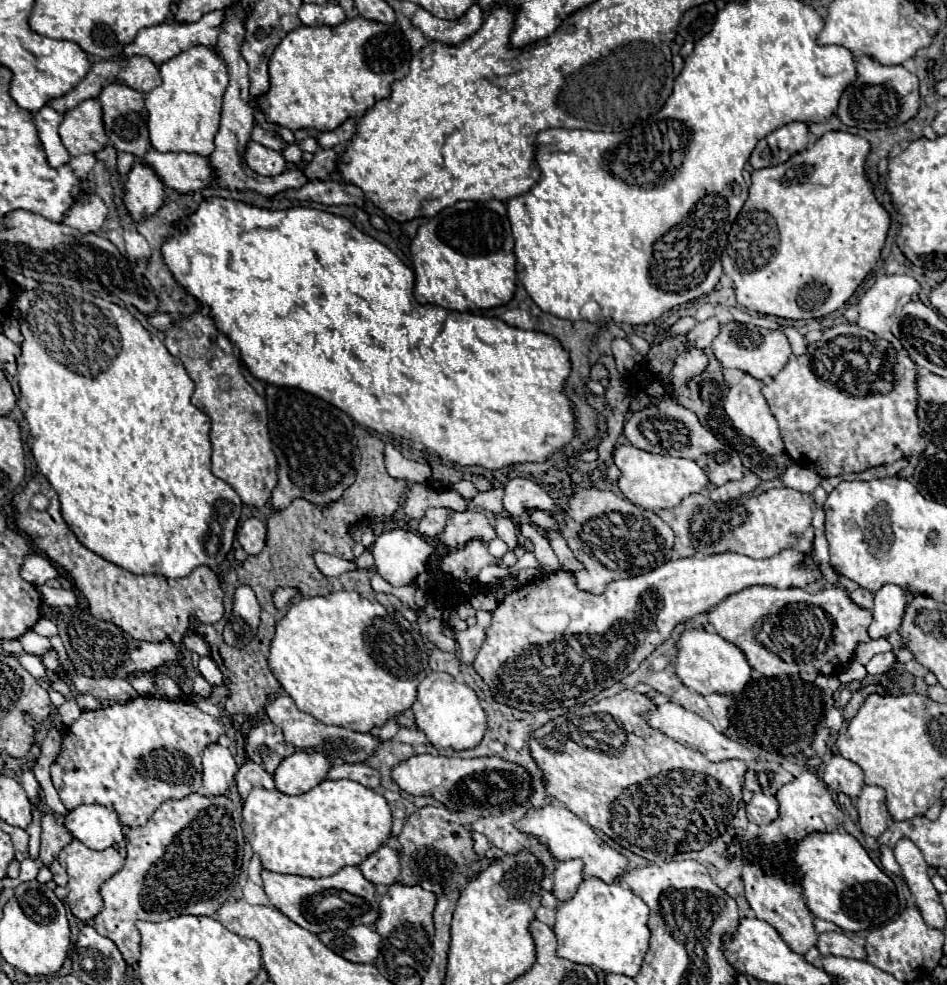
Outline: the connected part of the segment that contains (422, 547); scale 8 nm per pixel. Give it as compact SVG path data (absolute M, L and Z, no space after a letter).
M401 528L383 532L371 548L377 572L391 586L411 584L423 574L431 552L433 546L423 536Z

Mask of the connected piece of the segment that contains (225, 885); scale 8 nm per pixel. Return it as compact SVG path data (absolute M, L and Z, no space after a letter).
M193 792L183 800L165 800L151 816L145 826L131 828L125 836L127 840L127 858L123 868L113 874L103 886L103 910L93 918L93 926L99 934L113 940L123 954L129 966L139 960L139 932L135 922L149 920L161 922L175 918L179 914L197 914L197 916L213 916L227 900L231 900L233 890L239 880L241 860L243 860L243 830L241 830L241 814L235 802L223 796L203 796Z

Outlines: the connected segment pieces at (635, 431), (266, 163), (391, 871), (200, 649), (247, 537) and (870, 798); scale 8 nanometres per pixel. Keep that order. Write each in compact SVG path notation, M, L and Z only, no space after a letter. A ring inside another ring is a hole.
M663 398L657 406L635 412L625 422L625 436L633 446L645 452L671 454L671 456L695 460L707 472L711 484L715 486L723 486L725 482L731 482L731 480L741 480L745 474L745 466L739 454L729 444L723 444L721 440L717 440L707 428L703 428L691 410L675 404L671 398Z
M249 142L245 152L247 164L261 176L277 176L287 168L287 162L281 152L271 150L259 142Z
M381 846L377 852L367 856L359 868L373 884L395 884L401 872L401 852L395 846Z
M185 634L185 638L183 638L183 646L187 648L187 650L191 650L191 652L197 652L199 656L207 656L209 654L209 646L207 646L207 642L205 640L201 640L197 634Z
M247 518L243 526L239 526L237 530L237 540L247 554L259 554L265 546L265 536L267 536L267 528L257 518Z
M863 786L859 798L857 798L857 810L859 810L859 826L865 836L879 838L887 826L889 826L889 810L885 804L885 792L879 786Z

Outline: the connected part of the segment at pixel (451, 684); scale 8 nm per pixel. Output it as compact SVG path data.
M429 672L417 688L417 700L411 706L415 712L415 724L427 734L433 744L443 748L451 746L453 750L471 750L475 748L487 730L485 710L479 704L479 698L471 686L457 682L451 674Z

